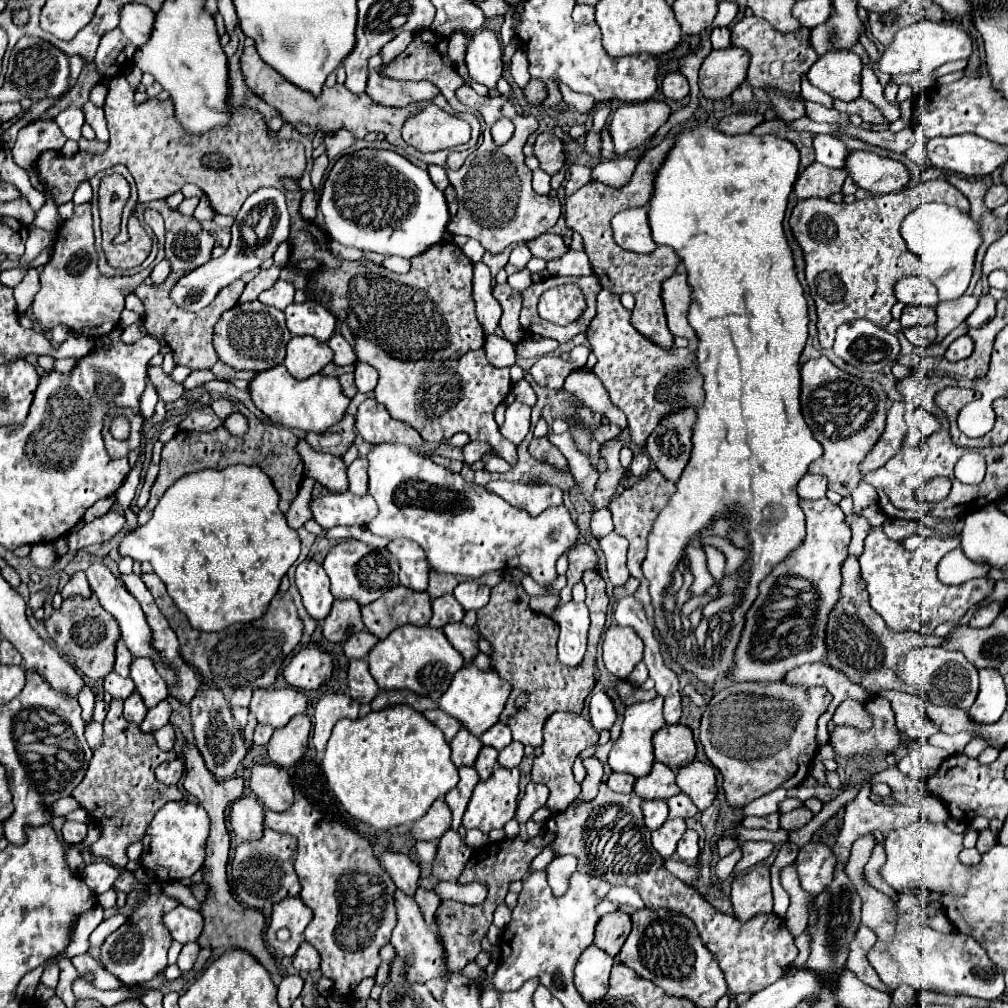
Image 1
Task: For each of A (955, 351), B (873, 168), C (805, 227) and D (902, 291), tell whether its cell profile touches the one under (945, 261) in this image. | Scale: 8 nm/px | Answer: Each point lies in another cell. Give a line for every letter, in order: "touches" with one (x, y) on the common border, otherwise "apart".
A: apart
B: apart
C: touches (915, 208)
D: touches (932, 284)

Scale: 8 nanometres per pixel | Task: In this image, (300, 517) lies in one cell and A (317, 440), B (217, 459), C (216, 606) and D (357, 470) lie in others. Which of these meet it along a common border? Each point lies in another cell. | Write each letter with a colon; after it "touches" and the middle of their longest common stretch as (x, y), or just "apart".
A: apart
B: touches (296, 495)
C: touches (287, 523)
D: apart

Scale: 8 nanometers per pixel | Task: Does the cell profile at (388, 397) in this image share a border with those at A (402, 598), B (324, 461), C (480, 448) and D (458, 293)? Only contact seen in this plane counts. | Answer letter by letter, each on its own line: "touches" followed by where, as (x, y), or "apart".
A: apart
B: apart
C: touches (484, 441)
D: touches (416, 359)

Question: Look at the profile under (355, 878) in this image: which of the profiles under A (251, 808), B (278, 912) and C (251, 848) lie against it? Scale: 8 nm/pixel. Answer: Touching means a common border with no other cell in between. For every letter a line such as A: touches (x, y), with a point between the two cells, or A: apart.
A: touches (264, 818)
B: touches (311, 918)
C: touches (295, 856)

